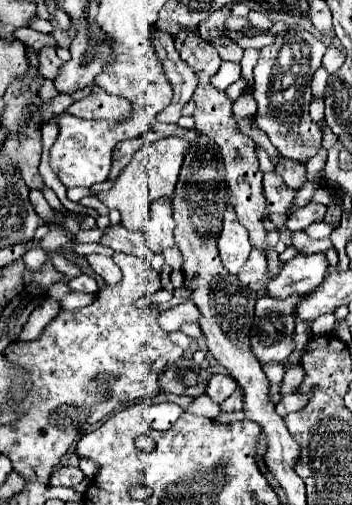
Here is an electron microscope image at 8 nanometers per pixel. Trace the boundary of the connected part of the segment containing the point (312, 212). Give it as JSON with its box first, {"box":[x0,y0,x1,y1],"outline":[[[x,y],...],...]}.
{"box":[288,201,326,231],"outline":[[[310,201],[304,209],[300,209],[300,217],[288,221],[288,223],[292,223],[292,225],[288,225],[288,227],[290,227],[290,231],[302,231],[302,229],[306,229],[310,223],[322,221],[324,215],[326,215],[326,205],[320,205],[320,203]]]}

